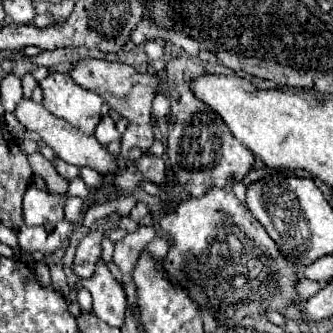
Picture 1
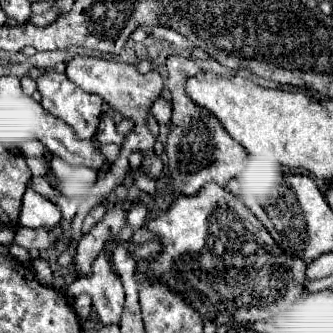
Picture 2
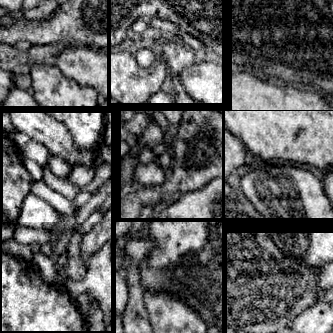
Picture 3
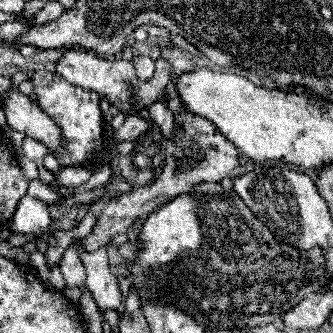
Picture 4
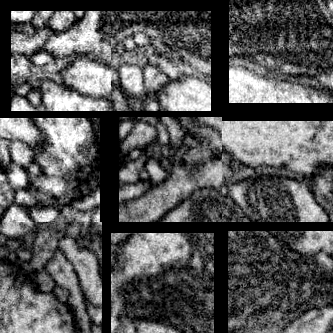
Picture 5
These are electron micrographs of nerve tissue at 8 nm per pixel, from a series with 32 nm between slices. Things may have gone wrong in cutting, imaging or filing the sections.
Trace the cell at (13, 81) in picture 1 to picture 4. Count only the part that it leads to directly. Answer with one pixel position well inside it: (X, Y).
(1, 83)

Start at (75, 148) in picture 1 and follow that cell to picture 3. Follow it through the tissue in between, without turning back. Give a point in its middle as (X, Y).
(28, 118)

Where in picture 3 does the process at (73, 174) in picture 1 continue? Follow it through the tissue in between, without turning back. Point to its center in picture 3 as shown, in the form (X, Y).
(58, 167)

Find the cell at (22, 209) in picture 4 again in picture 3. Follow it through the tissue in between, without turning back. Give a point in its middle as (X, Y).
(37, 217)

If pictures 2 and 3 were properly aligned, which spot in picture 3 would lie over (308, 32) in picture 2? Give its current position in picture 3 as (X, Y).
(317, 30)

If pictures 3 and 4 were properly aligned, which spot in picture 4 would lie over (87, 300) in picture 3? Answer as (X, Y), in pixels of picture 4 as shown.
(85, 303)

